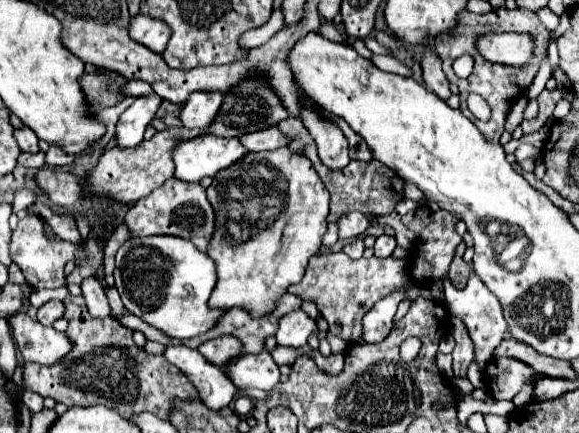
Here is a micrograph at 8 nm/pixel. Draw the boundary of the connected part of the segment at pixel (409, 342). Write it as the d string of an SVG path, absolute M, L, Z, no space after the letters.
M407 338L401 344L401 360L403 362L413 362L417 358L419 350L421 350L421 340L419 338Z

